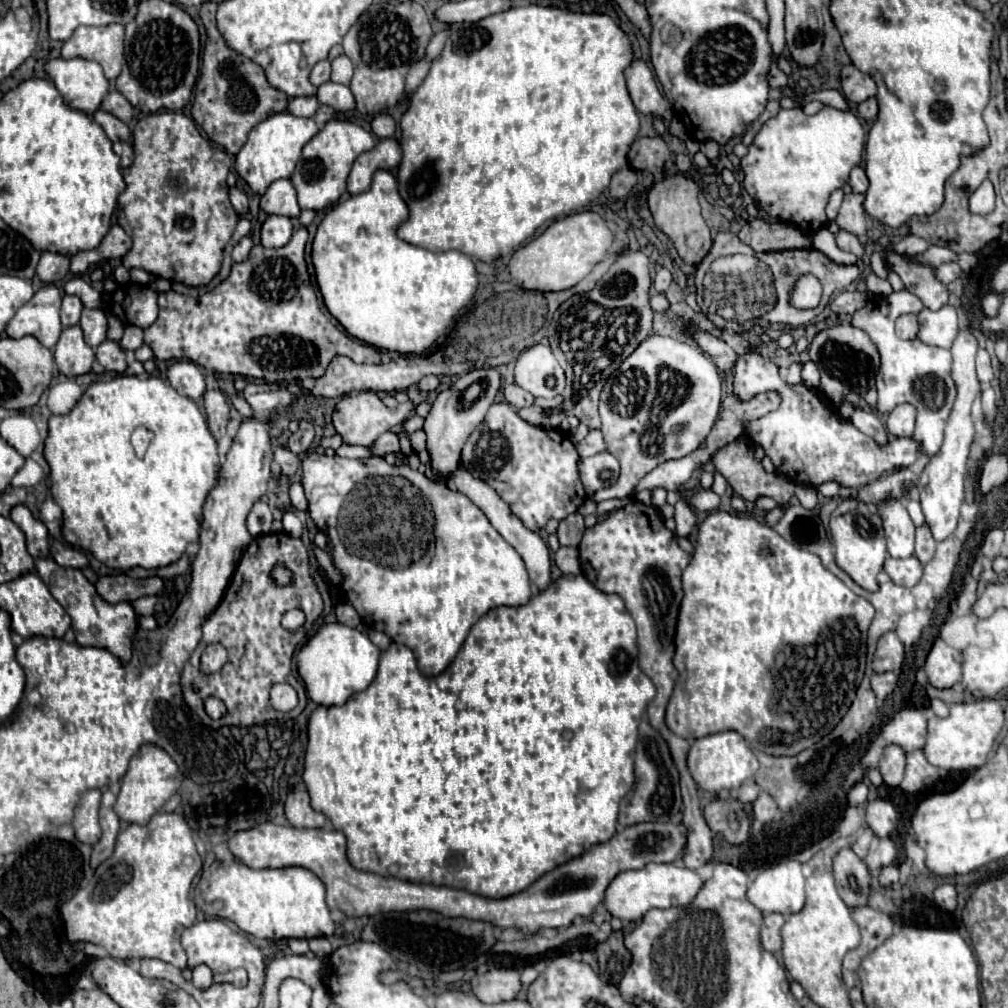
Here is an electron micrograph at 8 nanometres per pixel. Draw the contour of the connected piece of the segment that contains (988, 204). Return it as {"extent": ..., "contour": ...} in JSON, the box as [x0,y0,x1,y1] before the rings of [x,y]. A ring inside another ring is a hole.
{"extent":[969,181,995,215],"contour":[[[983,181],[971,195],[969,195],[969,209],[977,215],[987,215],[995,209],[995,191],[991,181]]]}

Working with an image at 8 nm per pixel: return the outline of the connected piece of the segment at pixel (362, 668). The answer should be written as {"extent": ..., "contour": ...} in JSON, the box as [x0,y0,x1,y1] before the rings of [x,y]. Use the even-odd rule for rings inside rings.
{"extent":[299,623,381,705],"contour":[[[329,623],[329,625],[323,625],[305,643],[305,647],[299,651],[299,675],[305,681],[307,693],[315,703],[319,703],[319,705],[343,705],[351,697],[351,693],[363,691],[371,685],[371,681],[377,675],[379,659],[381,659],[381,649],[365,633],[351,629],[347,625],[341,625],[341,623]]]}

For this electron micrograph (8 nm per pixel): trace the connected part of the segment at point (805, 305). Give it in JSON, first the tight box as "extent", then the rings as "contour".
{"extent":[789,273,823,309],"contour":[[[807,273],[807,275],[801,275],[795,281],[795,285],[791,287],[789,303],[795,309],[815,309],[819,305],[819,301],[821,301],[821,295],[823,295],[821,283],[817,281],[817,277]]]}

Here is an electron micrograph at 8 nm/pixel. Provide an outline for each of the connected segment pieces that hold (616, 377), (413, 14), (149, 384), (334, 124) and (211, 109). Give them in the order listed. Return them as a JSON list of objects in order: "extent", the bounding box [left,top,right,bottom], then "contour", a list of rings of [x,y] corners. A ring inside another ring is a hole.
[{"extent":[591,335,721,503],"contour":[[[651,335],[651,337],[647,337],[645,341],[641,341],[641,345],[639,345],[639,347],[621,363],[621,367],[609,377],[609,381],[605,383],[605,387],[603,387],[603,391],[601,391],[601,401],[599,401],[599,415],[601,415],[601,423],[603,423],[601,431],[603,431],[605,443],[607,443],[607,451],[609,451],[611,455],[615,455],[615,457],[619,459],[619,463],[621,463],[621,475],[619,475],[617,483],[613,485],[613,489],[601,489],[601,491],[593,493],[591,497],[593,497],[597,503],[603,501],[603,499],[627,499],[627,497],[631,497],[633,491],[635,491],[635,487],[637,487],[637,483],[639,483],[649,471],[653,471],[657,465],[661,465],[661,463],[665,463],[665,461],[669,461],[669,459],[681,459],[681,457],[693,453],[697,447],[701,447],[701,445],[705,443],[705,437],[709,435],[711,427],[713,427],[715,421],[717,421],[719,409],[721,409],[721,375],[719,375],[719,369],[717,369],[715,361],[711,361],[709,357],[705,357],[697,347],[693,347],[693,345],[689,345],[689,343],[683,343],[683,341],[677,341],[677,339],[671,339],[671,337]]]},{"extent":[343,3,433,113],"contour":[[[377,3],[371,5],[359,21],[349,29],[343,39],[345,55],[351,59],[355,67],[355,75],[351,79],[351,93],[357,101],[359,113],[379,113],[391,105],[395,105],[405,91],[405,77],[409,67],[425,55],[425,47],[431,39],[433,31],[429,19],[419,3]]]},{"extent":[45,374,221,569],"contour":[[[150,374],[121,375],[109,379],[109,381],[97,381],[93,385],[87,387],[87,391],[83,393],[83,397],[77,401],[77,405],[71,409],[71,413],[67,415],[53,415],[49,419],[49,435],[45,441],[45,459],[51,467],[51,495],[55,499],[55,503],[63,509],[63,537],[69,545],[73,547],[81,547],[89,553],[93,553],[93,557],[101,563],[105,563],[107,567],[113,569],[133,569],[133,567],[143,567],[143,569],[157,569],[157,567],[167,567],[171,563],[175,563],[187,549],[189,543],[199,541],[199,527],[201,527],[201,509],[205,505],[205,497],[209,495],[209,491],[219,483],[219,469],[221,469],[221,461],[219,461],[219,451],[217,451],[217,441],[215,437],[209,433],[207,421],[203,417],[203,413],[199,411],[199,407],[195,405],[193,399],[179,395],[167,381],[162,378]],[[137,425],[145,425],[147,429],[151,429],[155,435],[161,433],[171,433],[171,431],[181,431],[181,453],[173,455],[167,453],[167,461],[157,461],[157,463],[147,463],[145,459],[137,459],[133,447],[127,447],[127,439],[131,441],[131,433]]]},{"extent":[291,119,375,211],"contour":[[[341,119],[327,121],[325,127],[303,147],[303,155],[291,175],[291,183],[297,189],[301,209],[319,211],[325,209],[327,205],[337,203],[345,191],[345,179],[349,175],[353,161],[357,159],[357,155],[373,147],[375,147],[373,134],[360,125]]]},{"extent":[191,1,287,155],"contour":[[[205,1],[205,5],[201,5],[201,11],[199,11],[201,23],[207,31],[207,41],[205,41],[205,49],[203,49],[201,77],[195,85],[195,99],[193,99],[191,113],[199,127],[203,121],[201,129],[207,133],[207,137],[211,141],[221,145],[227,153],[237,155],[239,149],[243,147],[243,143],[247,141],[247,133],[257,123],[261,123],[263,119],[267,119],[273,113],[281,113],[287,109],[287,95],[283,91],[273,89],[267,83],[265,73],[257,63],[235,53],[233,49],[229,49],[225,45],[225,41],[217,29],[215,11],[217,11],[215,1]]]}]

